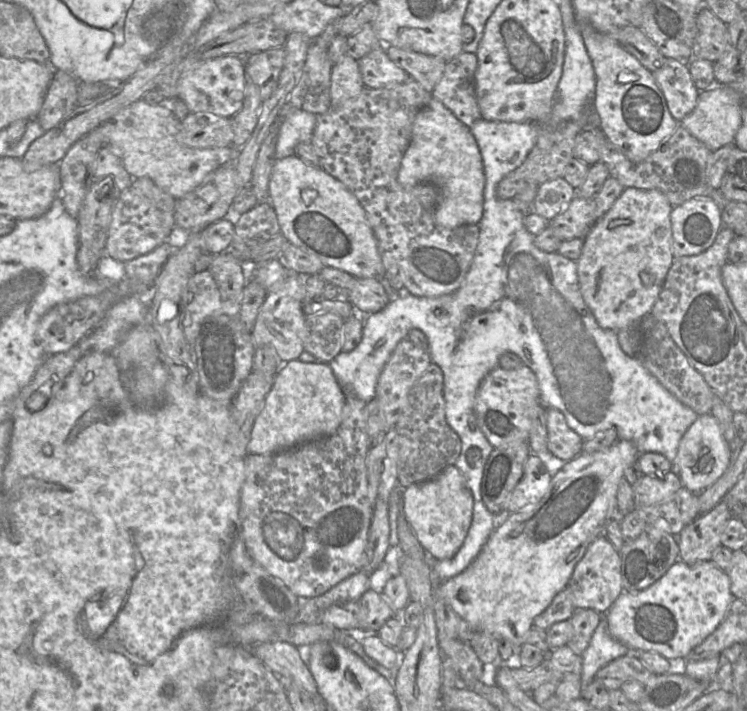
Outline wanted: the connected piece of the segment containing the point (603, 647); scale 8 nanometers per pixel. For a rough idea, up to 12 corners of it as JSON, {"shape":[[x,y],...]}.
{"shape":[[603,618],[582,654],[581,686],[631,650]]}

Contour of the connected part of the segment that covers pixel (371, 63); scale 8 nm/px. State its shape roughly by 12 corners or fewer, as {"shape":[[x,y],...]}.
{"shape":[[383,46],[357,60],[365,87],[379,89],[411,77]]}

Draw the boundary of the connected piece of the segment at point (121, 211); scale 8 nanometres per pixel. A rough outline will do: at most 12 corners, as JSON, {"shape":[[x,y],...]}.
{"shape":[[139,191],[120,193],[106,253],[127,262],[166,241],[160,213]]}

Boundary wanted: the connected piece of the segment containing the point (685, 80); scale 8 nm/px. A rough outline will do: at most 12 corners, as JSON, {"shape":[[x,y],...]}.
{"shape":[[666,58],[651,72],[678,122],[700,91],[687,63]]}

